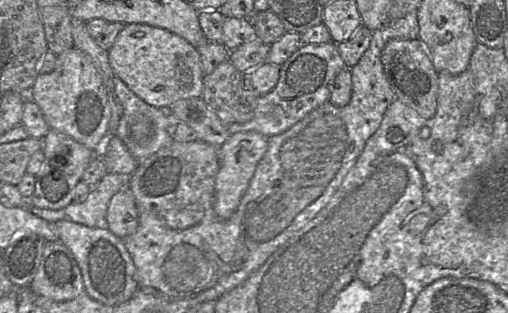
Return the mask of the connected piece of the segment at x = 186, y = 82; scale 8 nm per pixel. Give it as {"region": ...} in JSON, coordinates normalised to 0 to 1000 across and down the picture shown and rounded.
{"region":[[[278,73],[248,77],[213,160],[226,243],[289,332],[329,348],[346,323],[396,310],[400,227],[390,157],[331,96]]]}

